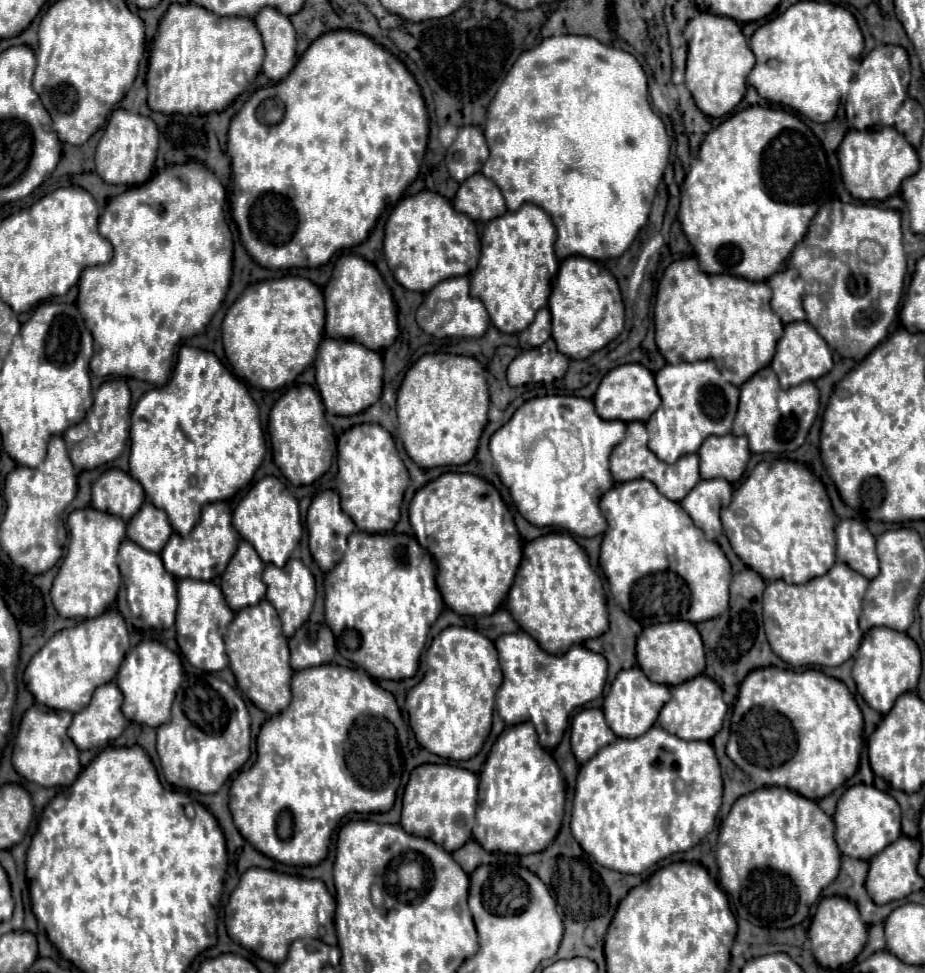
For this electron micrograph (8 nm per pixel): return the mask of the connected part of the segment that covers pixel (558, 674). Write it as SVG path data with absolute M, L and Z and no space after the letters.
M527 632L503 634L495 640L499 652L499 664L503 668L503 684L497 690L495 706L507 726L519 722L533 722L541 740L541 746L553 750L567 726L571 714L587 702L601 696L607 682L605 656L591 652L589 648L575 644L563 656L547 654Z

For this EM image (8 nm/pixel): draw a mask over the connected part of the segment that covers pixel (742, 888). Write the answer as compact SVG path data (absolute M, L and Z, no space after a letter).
M759 788L741 796L723 820L717 842L717 864L719 884L731 896L731 902L741 918L765 928L797 926L805 920L821 890L827 888L839 872L841 856L835 844L833 818L827 816L817 802L803 798L789 788Z

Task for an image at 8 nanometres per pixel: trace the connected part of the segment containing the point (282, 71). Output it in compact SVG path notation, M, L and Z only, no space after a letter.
M263 8L253 20L265 44L263 74L267 74L273 82L279 82L293 70L297 60L295 28L287 16L277 12L277 8Z

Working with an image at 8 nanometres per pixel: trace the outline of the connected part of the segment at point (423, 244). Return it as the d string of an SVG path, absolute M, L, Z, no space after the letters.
M423 190L397 202L385 224L383 250L393 276L403 288L429 292L441 280L471 274L477 268L479 236L473 220L457 212L445 196Z

